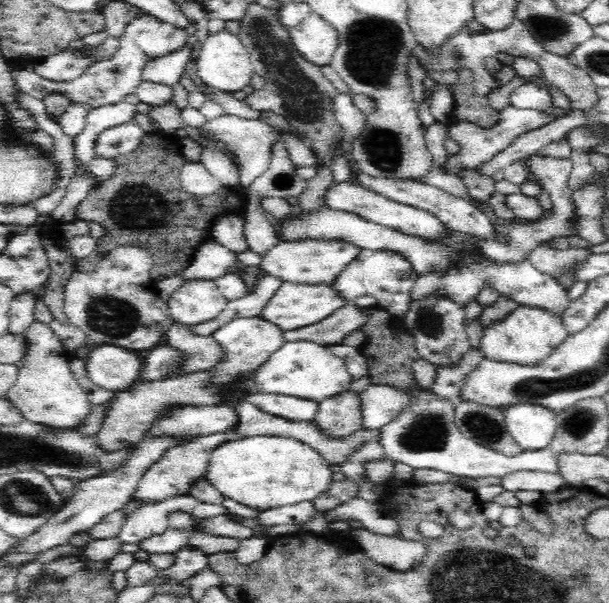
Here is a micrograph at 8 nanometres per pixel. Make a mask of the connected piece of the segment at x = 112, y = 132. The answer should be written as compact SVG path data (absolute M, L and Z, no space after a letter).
M137 121L111 127L99 134L95 151L97 155L114 159L116 156L135 153L143 143L148 132Z

